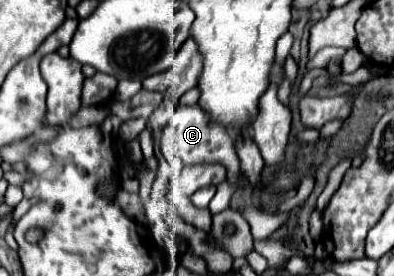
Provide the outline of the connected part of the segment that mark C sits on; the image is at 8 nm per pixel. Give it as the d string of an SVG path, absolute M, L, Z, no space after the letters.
M195 104L195 106L179 106L173 120L167 124L167 128L161 132L159 140L159 150L161 154L175 156L183 164L201 164L201 162L217 162L223 164L227 170L227 182L229 184L239 184L241 182L241 168L239 168L239 158L233 146L231 136L221 128L219 124L213 124L207 120L207 114Z

